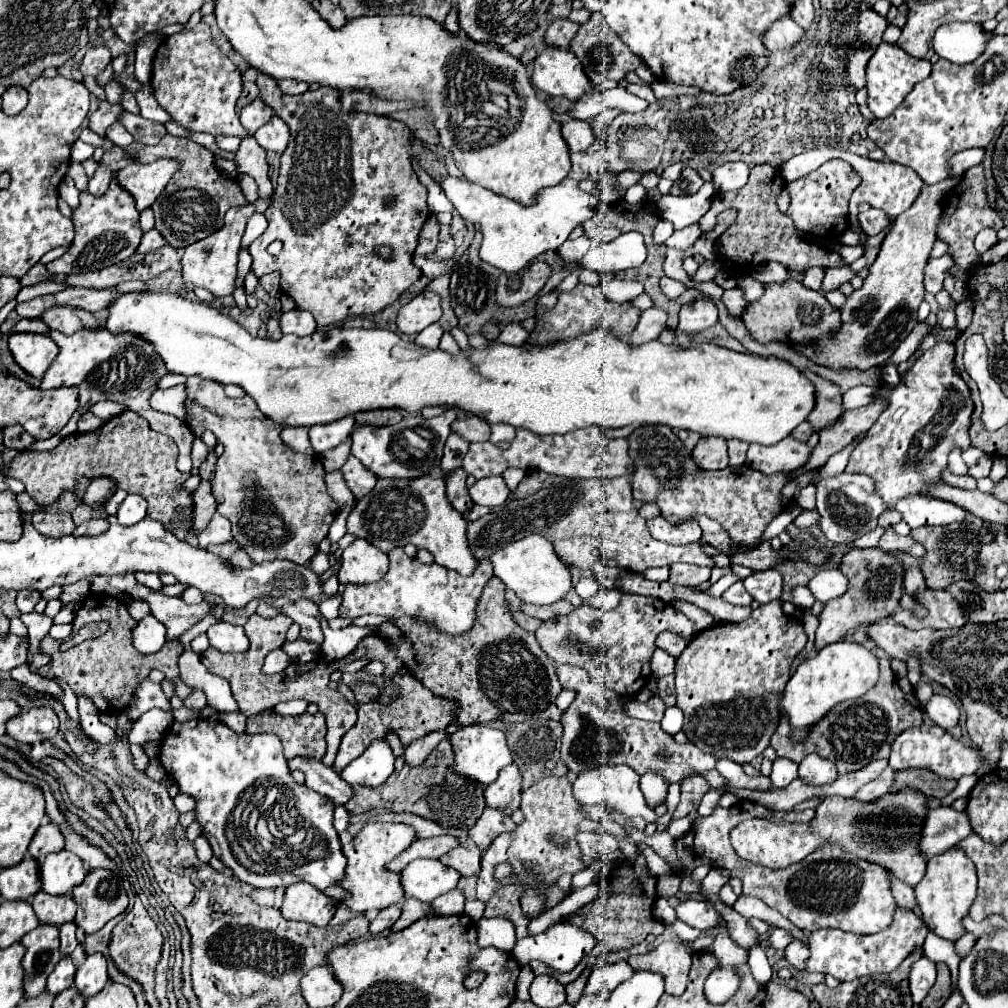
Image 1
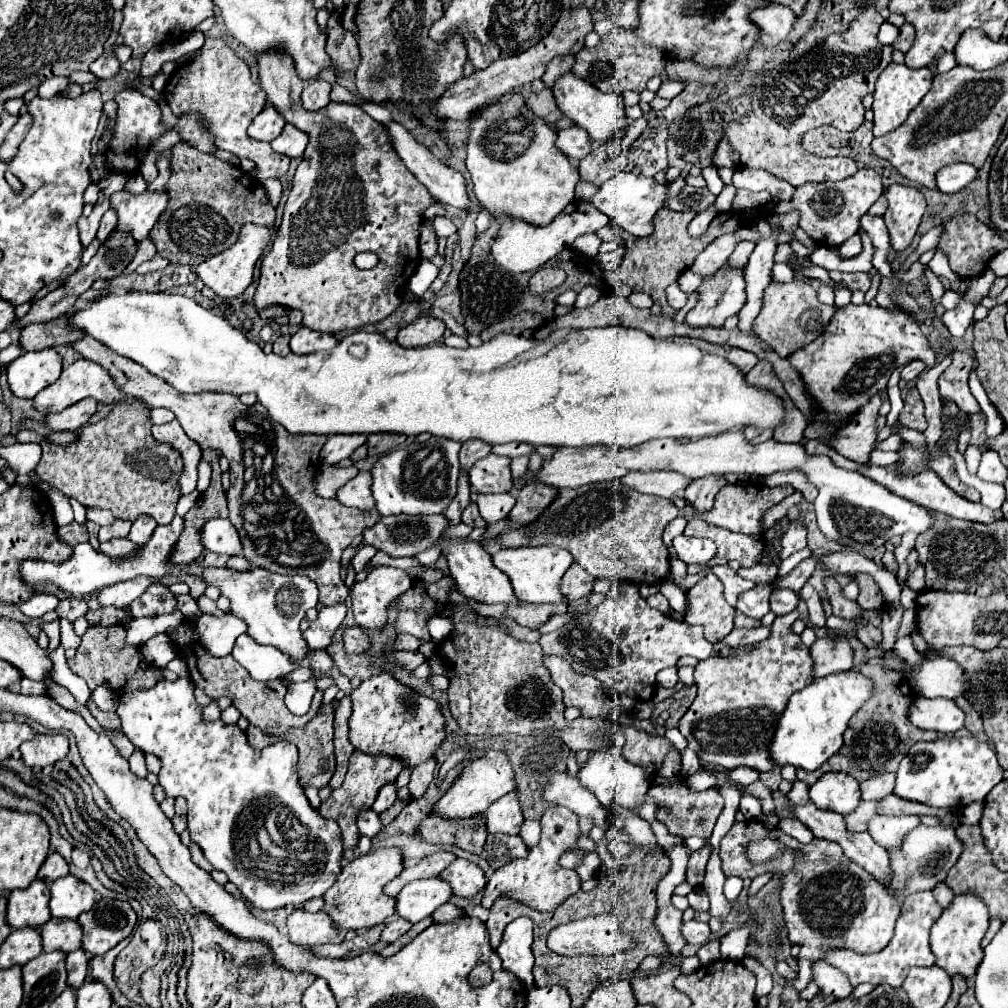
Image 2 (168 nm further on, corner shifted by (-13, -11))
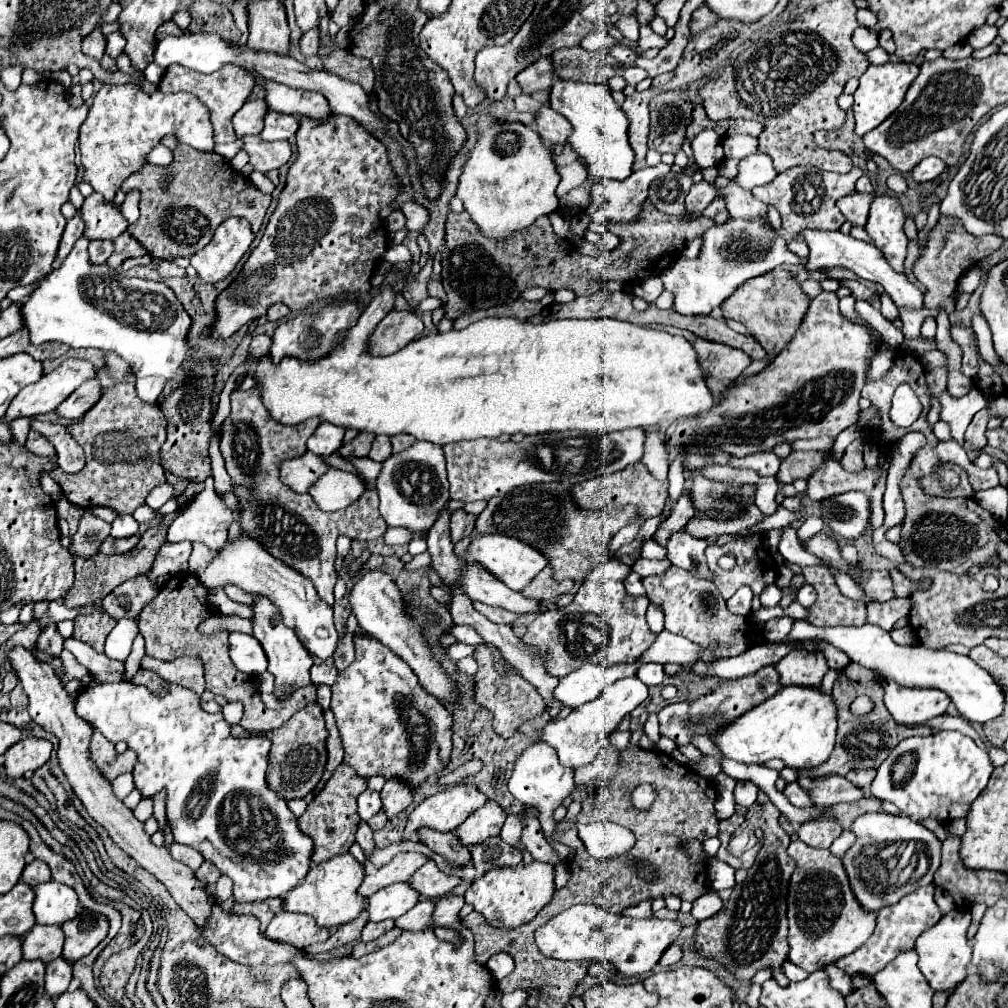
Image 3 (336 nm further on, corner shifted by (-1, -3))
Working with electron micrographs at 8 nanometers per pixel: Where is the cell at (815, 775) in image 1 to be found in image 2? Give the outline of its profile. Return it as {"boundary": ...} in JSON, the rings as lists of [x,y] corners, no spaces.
{"boundary":[[[826,772],[810,786],[810,800],[822,808],[838,814],[850,814],[860,802],[858,780],[844,772]]]}

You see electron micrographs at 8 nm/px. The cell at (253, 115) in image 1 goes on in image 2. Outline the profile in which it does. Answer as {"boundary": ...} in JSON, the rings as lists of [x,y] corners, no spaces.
{"boundary":[[[266,106],[250,124],[248,136],[262,140],[262,142],[272,142],[282,132],[284,126],[286,122],[282,120],[282,116],[272,106]]]}

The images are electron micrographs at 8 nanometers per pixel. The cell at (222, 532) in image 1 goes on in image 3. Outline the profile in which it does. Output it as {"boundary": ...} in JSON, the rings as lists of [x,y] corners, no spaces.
{"boundary":[[[212,478],[206,480],[206,490],[198,494],[170,524],[166,540],[174,542],[202,542],[208,548],[222,548],[228,540],[228,526],[234,512],[216,496]]]}

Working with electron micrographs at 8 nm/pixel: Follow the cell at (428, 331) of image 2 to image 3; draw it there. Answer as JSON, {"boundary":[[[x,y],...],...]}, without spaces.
{"boundary":[[[392,310],[368,338],[368,354],[390,356],[418,338],[424,330],[420,316],[408,310]]]}

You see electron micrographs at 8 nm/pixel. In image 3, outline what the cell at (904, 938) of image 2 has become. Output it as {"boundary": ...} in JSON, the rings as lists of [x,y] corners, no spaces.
{"boundary":[[[934,884],[922,886],[918,890],[914,890],[912,894],[906,894],[898,904],[894,906],[886,906],[880,912],[880,924],[876,924],[874,934],[862,944],[862,948],[858,948],[856,952],[852,952],[850,956],[844,956],[836,962],[836,966],[840,970],[844,970],[846,974],[854,976],[854,974],[864,974],[864,976],[874,976],[876,972],[880,972],[888,962],[892,962],[900,952],[912,950],[916,944],[916,938],[926,930],[932,928],[940,918],[942,912],[934,902]]]}

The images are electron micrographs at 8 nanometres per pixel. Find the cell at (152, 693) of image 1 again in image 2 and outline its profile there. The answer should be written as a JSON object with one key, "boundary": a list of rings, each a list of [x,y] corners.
{"boundary":[[[180,678],[176,682],[162,680],[150,690],[122,696],[116,712],[130,742],[144,754],[156,754],[162,760],[158,782],[164,792],[188,800],[188,830],[192,842],[202,848],[216,870],[222,870],[228,880],[238,886],[252,906],[262,910],[274,910],[288,904],[300,906],[306,900],[320,898],[336,882],[342,872],[342,834],[334,820],[324,818],[310,806],[298,782],[298,750],[294,744],[278,740],[262,750],[254,750],[238,726],[228,726],[222,720],[204,722],[202,708],[194,700],[194,682],[190,678]]]}

